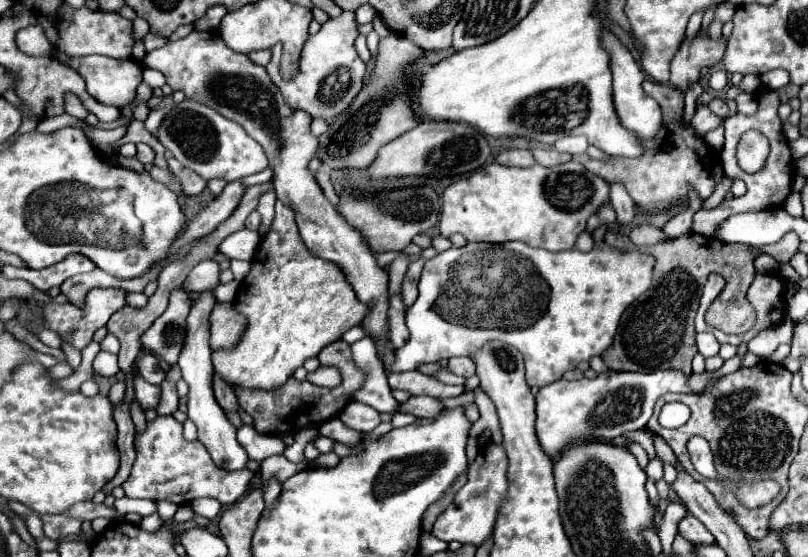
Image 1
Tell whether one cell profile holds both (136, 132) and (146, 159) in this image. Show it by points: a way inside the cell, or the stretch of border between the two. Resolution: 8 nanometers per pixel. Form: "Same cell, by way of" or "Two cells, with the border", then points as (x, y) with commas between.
Two cells, with the border (137, 145), (137, 143), (146, 143), (146, 145), (152, 147), (156, 154), (154, 165)

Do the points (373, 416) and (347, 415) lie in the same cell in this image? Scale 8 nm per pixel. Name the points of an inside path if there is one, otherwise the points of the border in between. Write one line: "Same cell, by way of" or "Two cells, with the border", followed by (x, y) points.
Same cell, by way of (360, 411)

